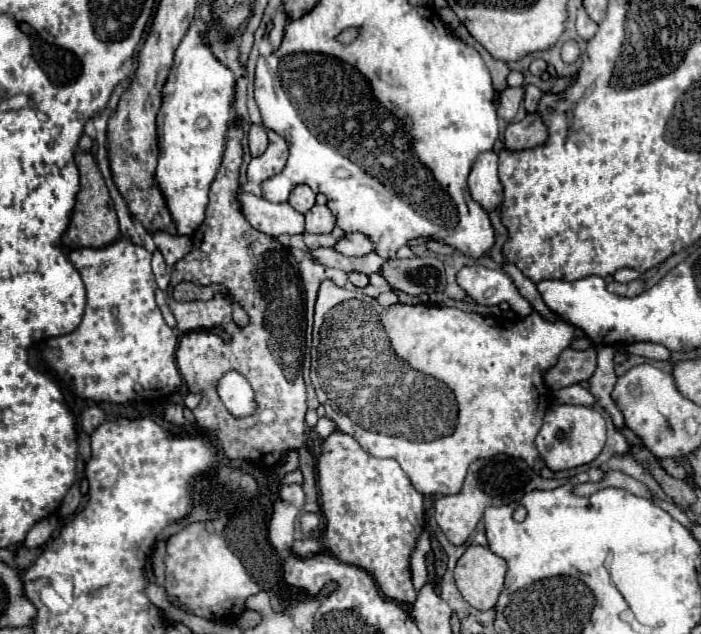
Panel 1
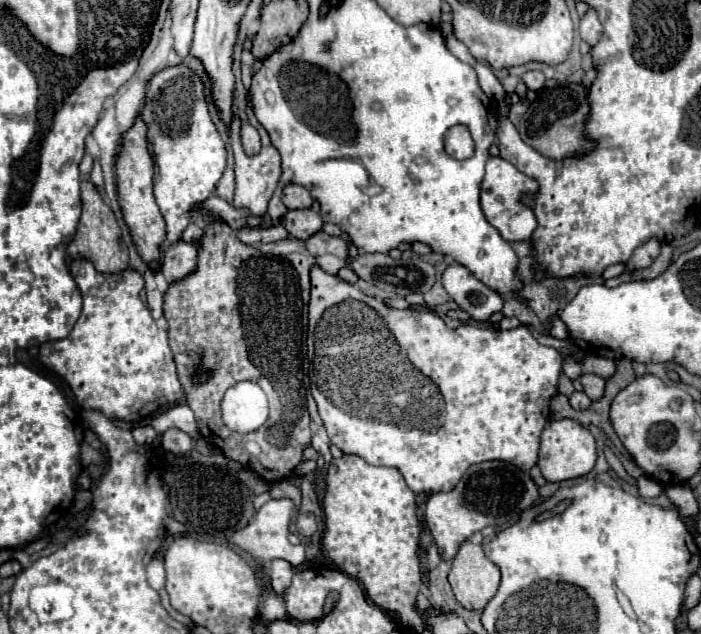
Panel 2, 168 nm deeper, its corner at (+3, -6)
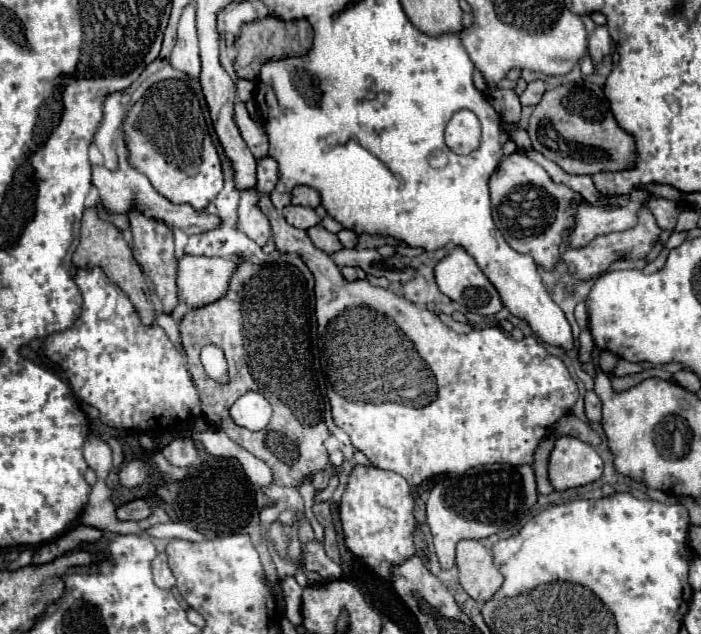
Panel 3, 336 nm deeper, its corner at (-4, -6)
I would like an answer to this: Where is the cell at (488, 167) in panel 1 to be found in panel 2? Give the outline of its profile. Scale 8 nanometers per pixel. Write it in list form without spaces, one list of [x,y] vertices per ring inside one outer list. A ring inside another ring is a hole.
[[[490,158],[486,164],[486,176],[482,180],[482,190],[480,190],[480,206],[486,216],[486,220],[502,234],[504,240],[528,240],[532,236],[532,230],[536,228],[536,218],[528,206],[520,202],[522,194],[526,192],[536,192],[538,184],[516,170],[510,162],[504,158]]]

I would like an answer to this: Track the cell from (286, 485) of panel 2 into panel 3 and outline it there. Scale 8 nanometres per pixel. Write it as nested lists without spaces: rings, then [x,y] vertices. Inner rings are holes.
[[[305,516],[301,518],[299,538],[303,542],[303,552],[305,552],[305,570],[319,574],[325,580],[339,580],[341,578],[341,566],[335,564],[331,558],[327,558],[323,546],[315,540],[313,528],[309,526]]]

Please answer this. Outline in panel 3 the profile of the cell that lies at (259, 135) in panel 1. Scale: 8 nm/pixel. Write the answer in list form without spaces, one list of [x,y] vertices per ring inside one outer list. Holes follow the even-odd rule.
[[[237,102],[235,104],[235,124],[247,144],[247,148],[251,150],[251,154],[261,160],[263,156],[267,156],[267,150],[269,150],[269,140],[265,136],[265,130],[259,122],[253,122],[249,118],[249,112],[247,112],[247,106],[245,102]]]

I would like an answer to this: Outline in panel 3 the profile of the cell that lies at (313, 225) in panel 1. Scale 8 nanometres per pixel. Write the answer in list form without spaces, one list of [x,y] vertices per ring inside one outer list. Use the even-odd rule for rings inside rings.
[[[289,204],[289,206],[283,208],[283,216],[285,216],[285,220],[287,220],[291,226],[301,228],[301,230],[307,230],[307,228],[311,228],[311,226],[317,226],[317,224],[321,222],[313,208],[293,206],[293,204]]]

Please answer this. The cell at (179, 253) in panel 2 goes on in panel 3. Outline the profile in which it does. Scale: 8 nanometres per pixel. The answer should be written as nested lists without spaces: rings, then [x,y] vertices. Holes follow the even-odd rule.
[[[183,256],[179,260],[177,286],[179,294],[189,308],[201,308],[217,302],[229,290],[231,274],[237,270],[239,260],[233,258],[207,258]]]

